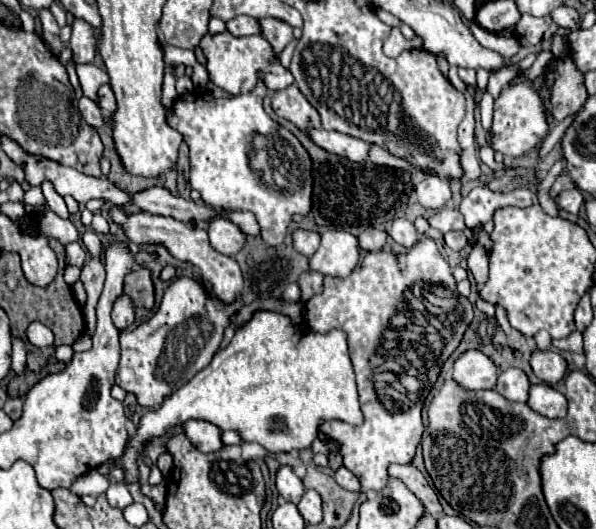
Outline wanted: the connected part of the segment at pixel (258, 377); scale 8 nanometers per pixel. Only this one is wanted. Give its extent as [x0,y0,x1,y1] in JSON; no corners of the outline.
[97,312,363,484]

